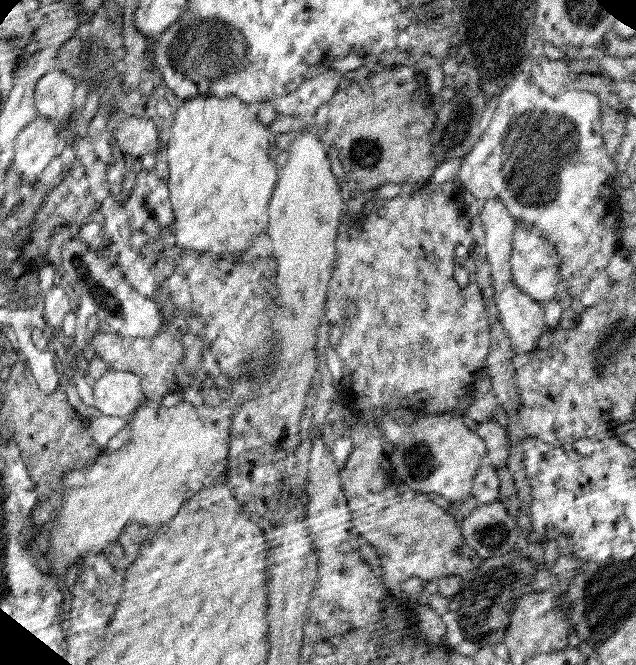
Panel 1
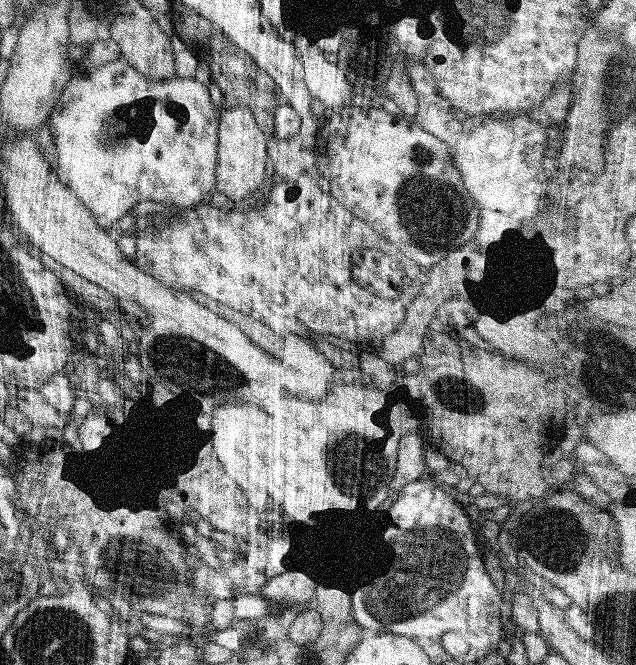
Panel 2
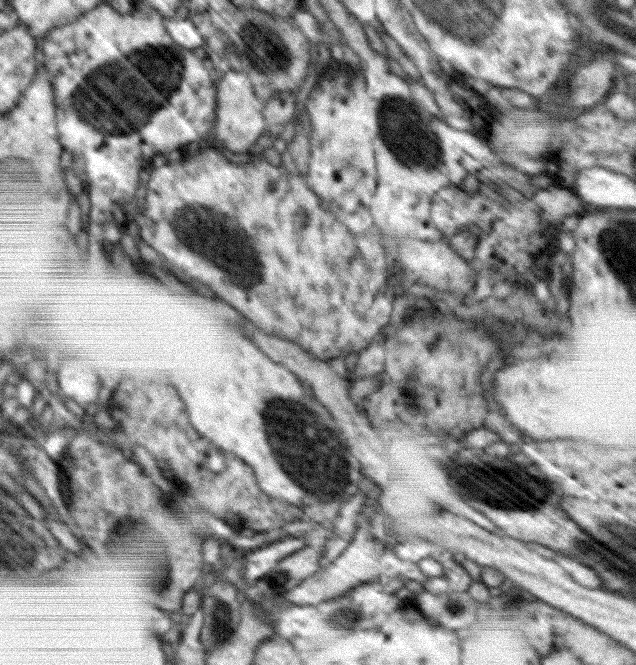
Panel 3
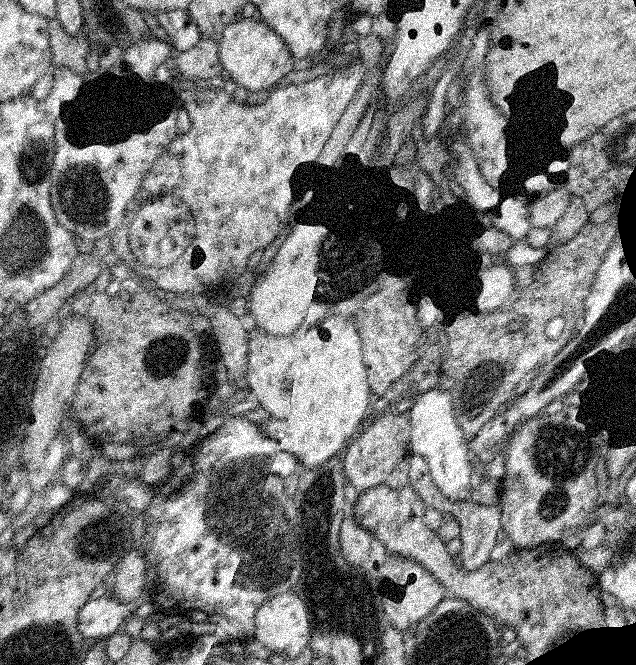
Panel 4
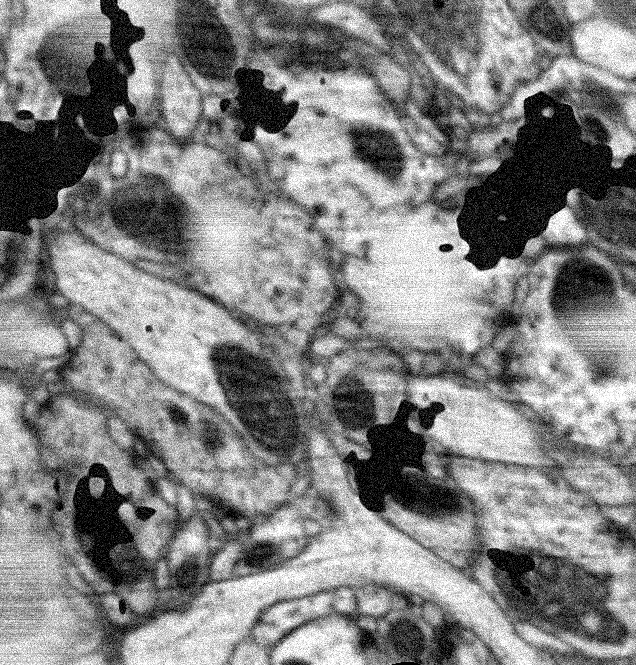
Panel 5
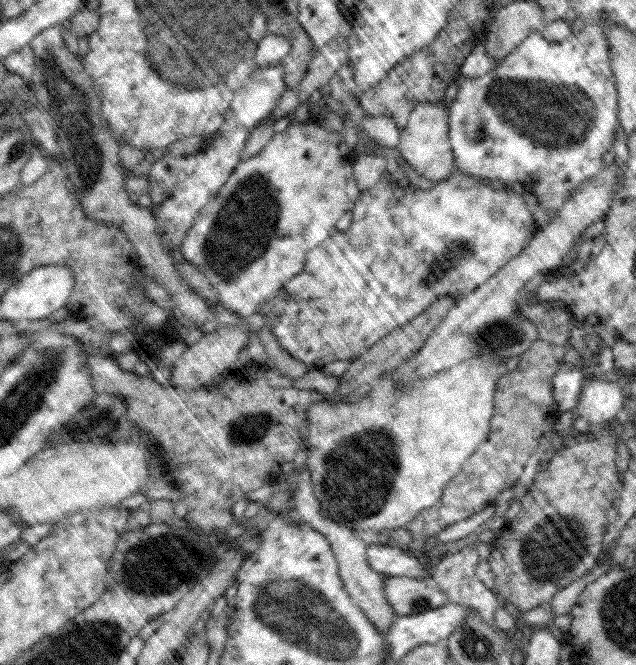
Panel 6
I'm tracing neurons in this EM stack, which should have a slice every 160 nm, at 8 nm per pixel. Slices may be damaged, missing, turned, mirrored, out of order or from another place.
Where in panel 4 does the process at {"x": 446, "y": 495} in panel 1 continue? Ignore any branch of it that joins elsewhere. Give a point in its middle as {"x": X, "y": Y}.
{"x": 256, "y": 59}

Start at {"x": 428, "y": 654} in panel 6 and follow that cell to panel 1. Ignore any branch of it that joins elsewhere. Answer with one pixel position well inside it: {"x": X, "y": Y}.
{"x": 137, "y": 136}

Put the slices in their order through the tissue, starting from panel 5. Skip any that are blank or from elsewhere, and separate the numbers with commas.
5, 3, 6, 2, 4, 1

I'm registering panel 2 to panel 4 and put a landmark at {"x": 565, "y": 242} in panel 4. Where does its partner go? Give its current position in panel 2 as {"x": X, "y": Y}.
{"x": 26, "y": 431}

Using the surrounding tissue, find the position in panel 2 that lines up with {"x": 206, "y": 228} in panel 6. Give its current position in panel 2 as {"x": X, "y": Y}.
{"x": 461, "y": 193}

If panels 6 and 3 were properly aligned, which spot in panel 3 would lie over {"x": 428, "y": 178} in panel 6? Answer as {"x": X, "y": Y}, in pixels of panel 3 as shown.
{"x": 242, "y": 152}

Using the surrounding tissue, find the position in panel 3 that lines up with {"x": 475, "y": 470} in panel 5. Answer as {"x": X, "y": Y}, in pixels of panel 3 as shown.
{"x": 540, "y": 449}

